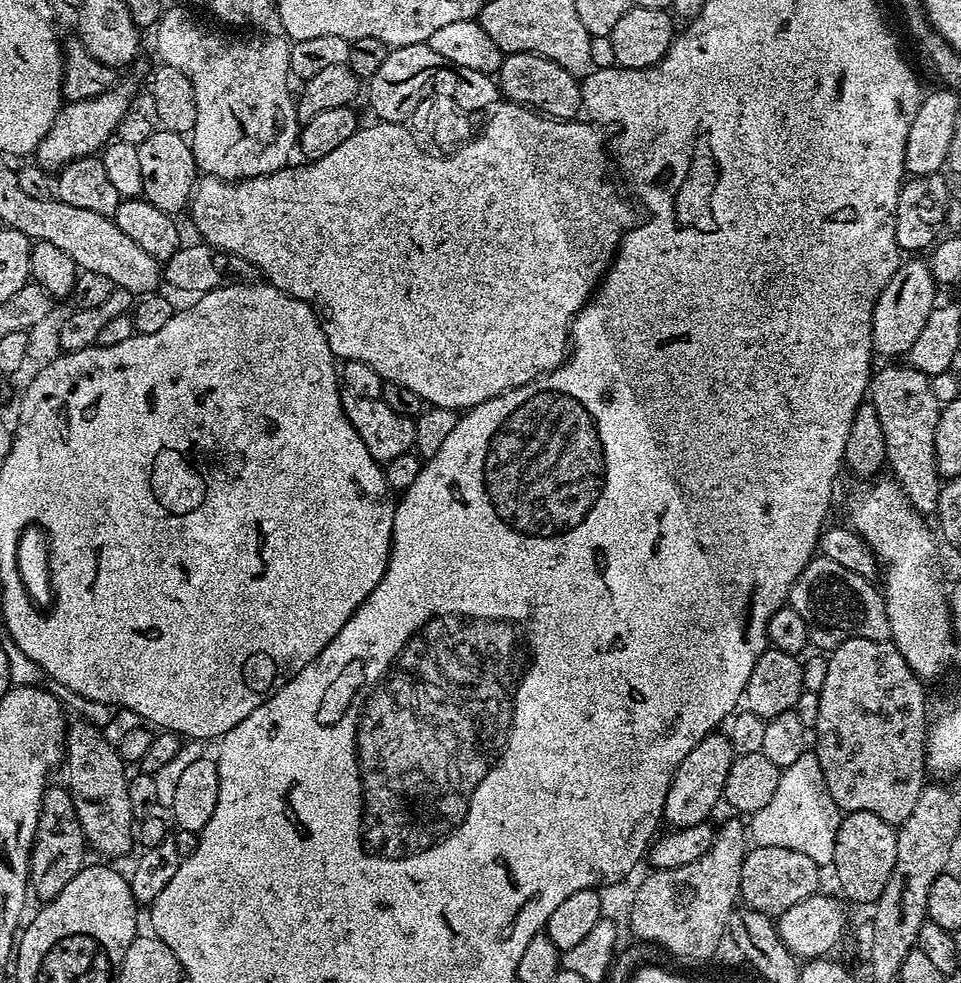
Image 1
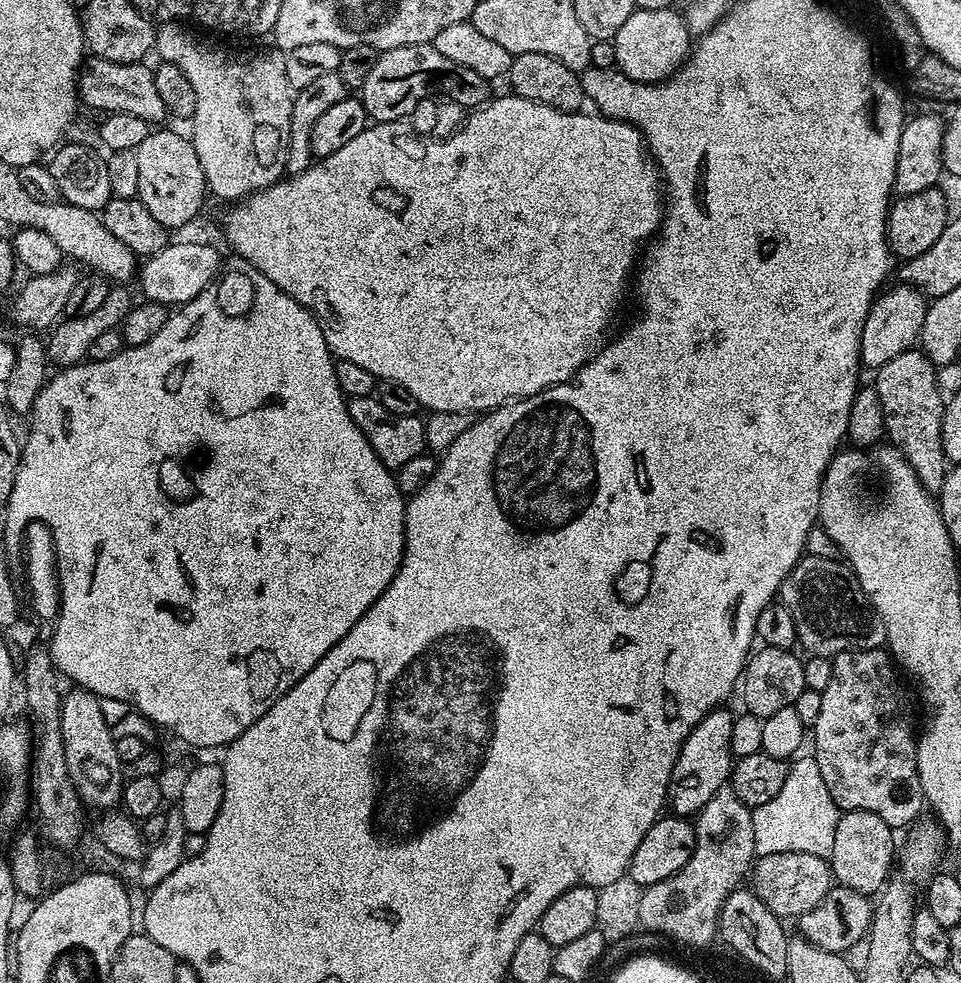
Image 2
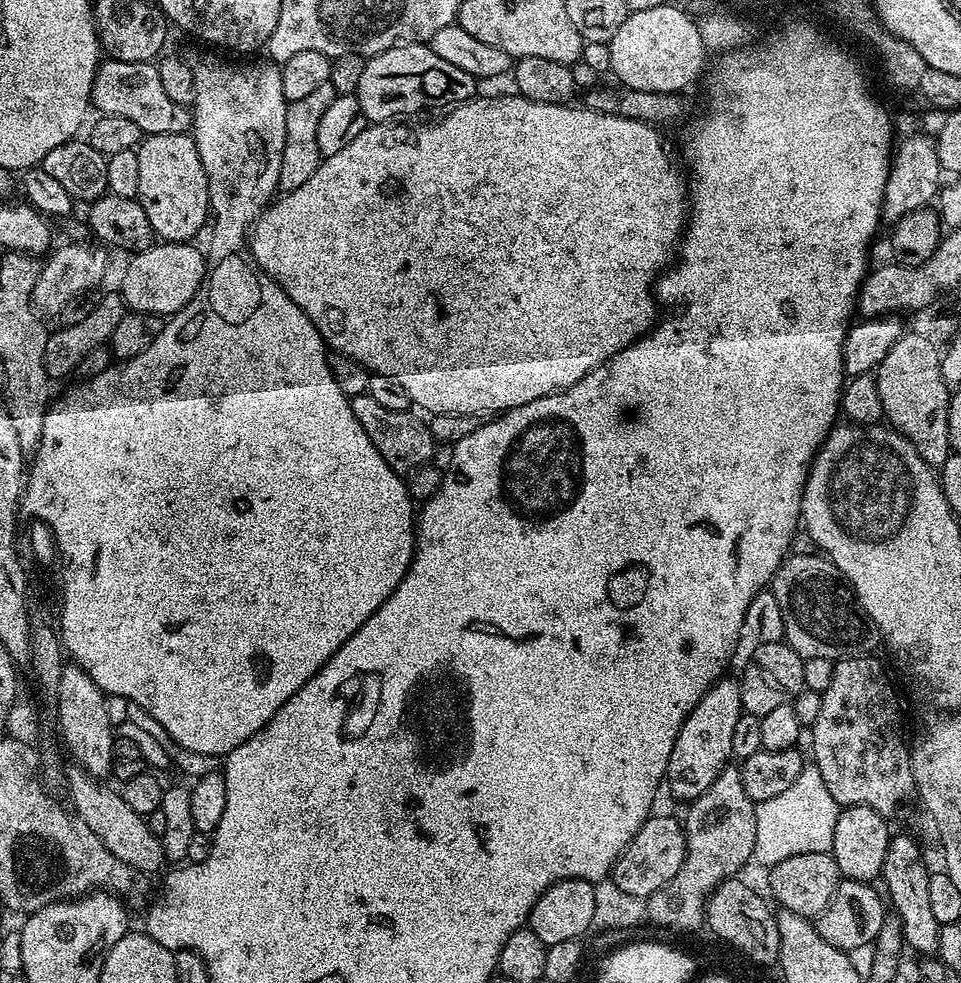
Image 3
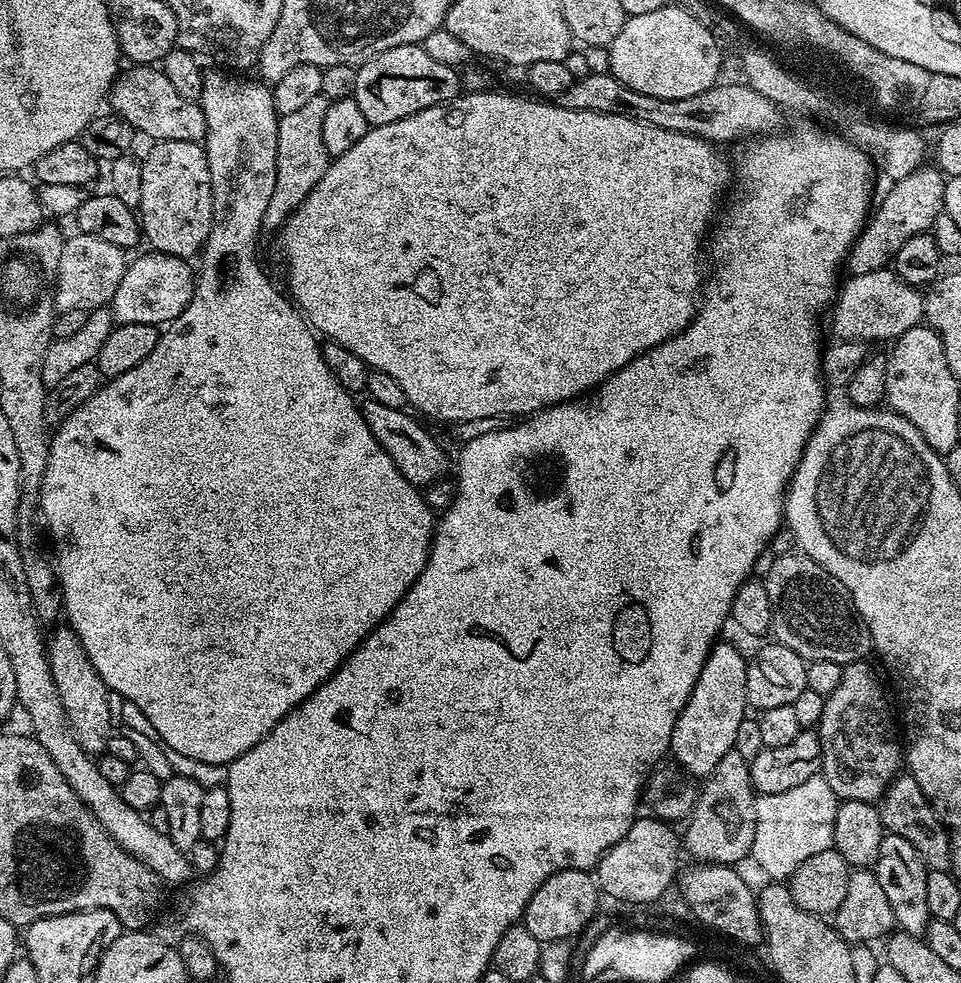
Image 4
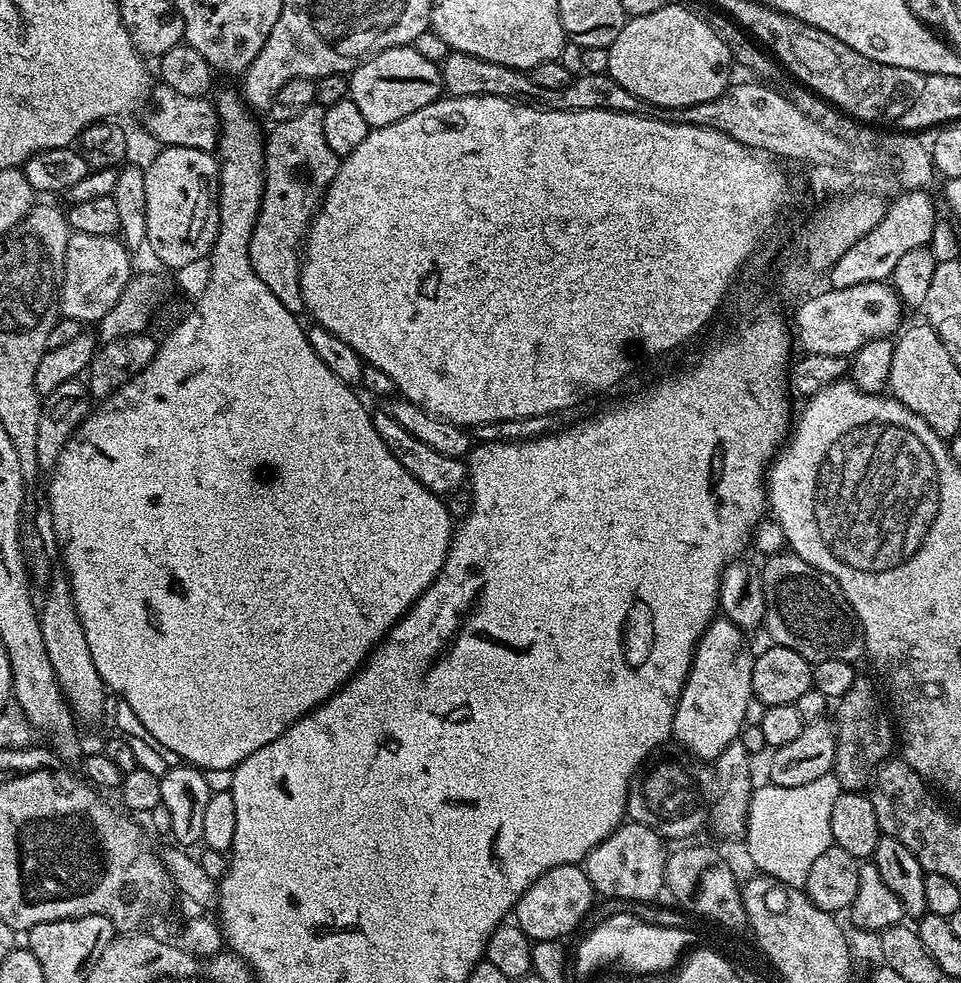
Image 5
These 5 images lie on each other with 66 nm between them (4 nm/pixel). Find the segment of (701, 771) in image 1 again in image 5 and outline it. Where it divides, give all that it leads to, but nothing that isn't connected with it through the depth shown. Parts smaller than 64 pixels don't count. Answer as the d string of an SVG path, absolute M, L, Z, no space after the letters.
M723 618L713 619L702 638L696 644L692 653L692 665L680 695L680 701L674 714L672 723L672 736L680 744L685 744L687 751L697 760L714 762L730 742L738 739L746 725L748 716L748 703L753 703L752 694L752 662L754 651L748 645L745 629L734 626L734 622Z

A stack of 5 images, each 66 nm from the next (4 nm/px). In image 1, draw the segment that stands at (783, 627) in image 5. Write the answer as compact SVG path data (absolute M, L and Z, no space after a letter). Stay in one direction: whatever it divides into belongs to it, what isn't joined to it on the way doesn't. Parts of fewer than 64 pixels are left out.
M821 555L804 567L792 583L787 603L798 610L802 622L806 622L813 649L833 650L847 639L886 640L891 637L892 627L881 589L872 583L869 577L854 574L854 570L846 570L846 566L838 566L838 562L830 562L830 558Z

